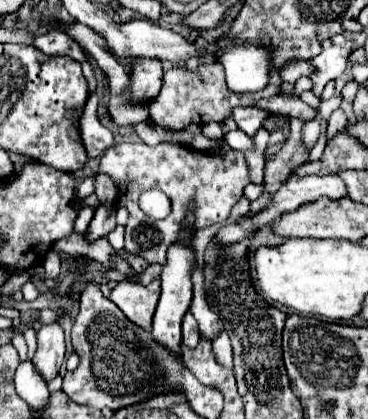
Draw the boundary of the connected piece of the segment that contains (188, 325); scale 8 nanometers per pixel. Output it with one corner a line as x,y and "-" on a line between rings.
191,313
185,315
185,321
183,321
183,345
187,347
197,347
199,343
199,331
197,331
197,321

